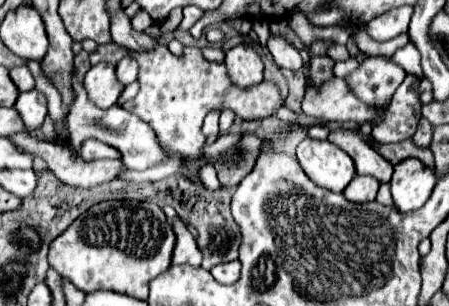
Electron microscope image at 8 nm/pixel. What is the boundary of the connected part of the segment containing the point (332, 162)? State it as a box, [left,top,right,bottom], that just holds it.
[296,138,356,192]

